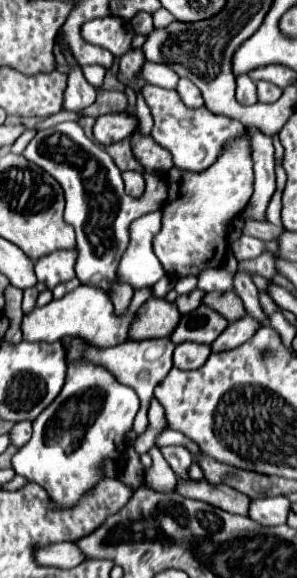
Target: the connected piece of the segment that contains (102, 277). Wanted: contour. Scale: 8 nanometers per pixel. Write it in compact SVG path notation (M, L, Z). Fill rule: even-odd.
M74 121L58 123L50 129L38 131L22 155L50 173L64 189L64 221L74 227L80 251L76 277L84 285L96 285L104 289L110 295L116 311L124 311L124 307L128 307L128 299L132 299L132 287L118 279L118 263L130 241L128 227L140 215L152 213L164 205L168 195L166 175L150 175L144 195L140 199L132 199L124 191L120 169L114 165L112 157L94 141L90 141L82 127Z

